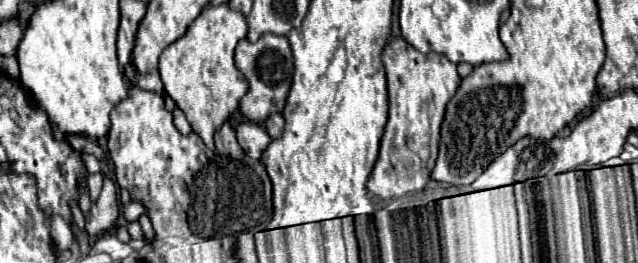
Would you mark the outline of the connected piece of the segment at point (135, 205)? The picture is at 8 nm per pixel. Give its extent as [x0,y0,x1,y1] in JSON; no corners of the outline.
[122,201,145,222]

